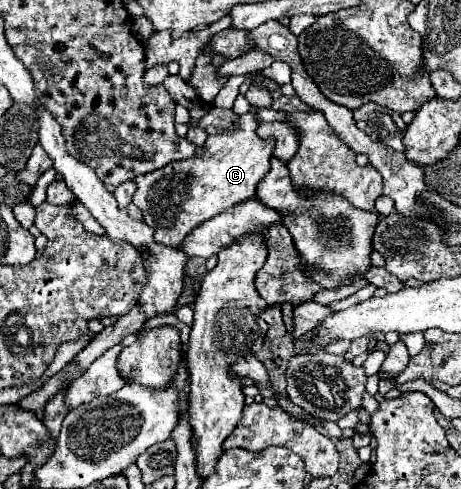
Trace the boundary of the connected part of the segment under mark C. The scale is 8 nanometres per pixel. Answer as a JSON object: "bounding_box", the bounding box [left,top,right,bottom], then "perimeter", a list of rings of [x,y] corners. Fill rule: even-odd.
{"bounding_box":[133,106,273,248],"perimeter":[[[251,106],[247,114],[243,114],[233,128],[227,128],[221,134],[207,136],[205,144],[197,150],[197,154],[189,160],[177,160],[169,162],[161,170],[153,170],[149,174],[137,176],[133,182],[137,184],[137,194],[133,198],[133,204],[143,210],[145,224],[149,224],[155,230],[155,242],[179,248],[185,234],[189,234],[197,224],[211,220],[217,214],[223,214],[231,206],[245,202],[249,198],[255,198],[255,188],[259,180],[269,172],[271,156],[273,156],[273,140],[259,138],[257,128],[261,126],[261,120],[257,118],[257,106]]]}

